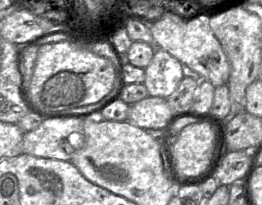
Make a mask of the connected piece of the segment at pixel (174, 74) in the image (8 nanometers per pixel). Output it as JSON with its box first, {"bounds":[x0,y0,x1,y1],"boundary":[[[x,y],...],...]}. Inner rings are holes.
{"bounds":[144,48,184,99],"boundary":[[[161,48],[156,49],[150,64],[144,70],[144,85],[149,96],[167,99],[184,78],[182,63]]]}

